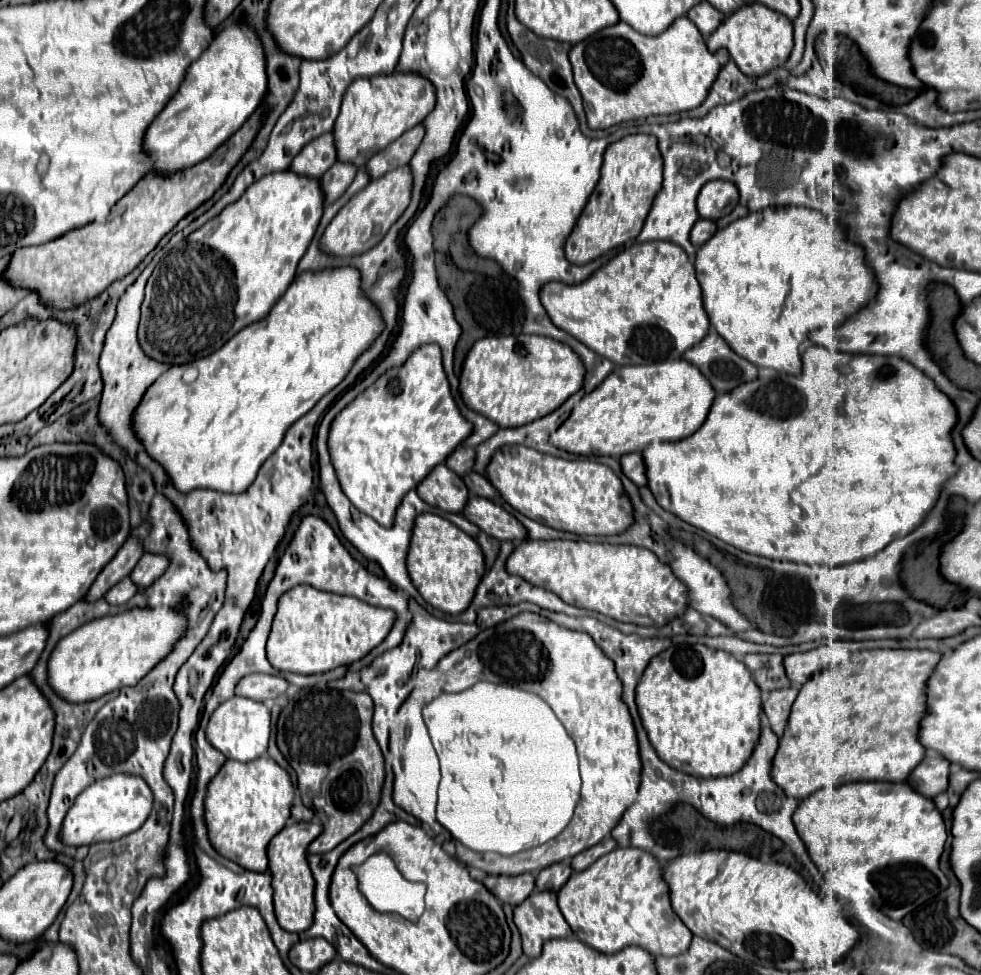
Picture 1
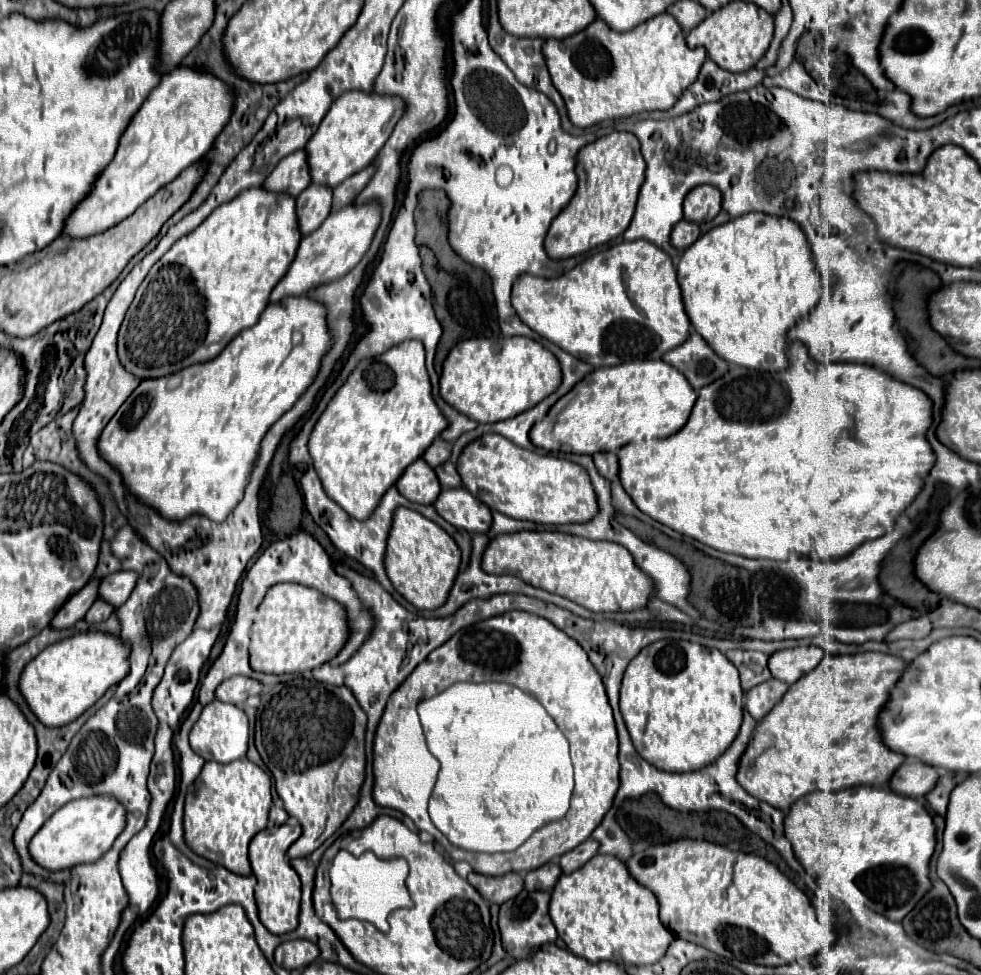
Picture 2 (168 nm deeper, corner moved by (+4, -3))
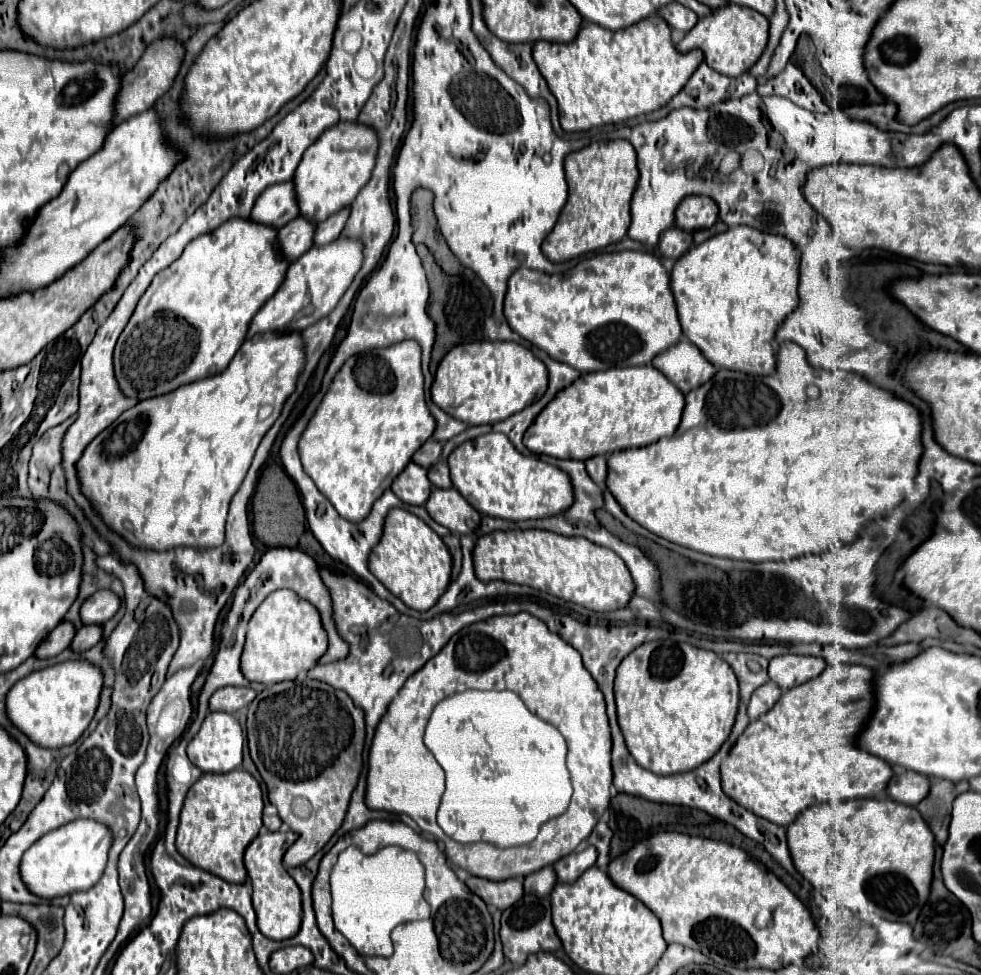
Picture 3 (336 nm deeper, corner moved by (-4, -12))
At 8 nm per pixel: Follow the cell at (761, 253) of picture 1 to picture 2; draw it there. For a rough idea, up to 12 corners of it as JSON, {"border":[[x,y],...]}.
{"border":[[760,212],[676,266],[694,330],[726,362],[782,370],[822,296],[806,236]]}

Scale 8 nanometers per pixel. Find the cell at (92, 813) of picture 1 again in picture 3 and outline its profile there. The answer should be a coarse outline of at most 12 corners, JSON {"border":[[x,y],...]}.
{"border":[[70,821],[40,837],[20,871],[40,897],[98,883],[112,829]]}

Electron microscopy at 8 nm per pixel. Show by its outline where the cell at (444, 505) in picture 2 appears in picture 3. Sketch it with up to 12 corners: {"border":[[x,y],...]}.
{"border":[[432,489],[430,517],[474,535],[482,515],[452,489]]}

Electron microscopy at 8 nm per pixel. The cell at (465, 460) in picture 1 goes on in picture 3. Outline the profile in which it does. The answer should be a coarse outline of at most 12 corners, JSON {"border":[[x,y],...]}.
{"border":[[428,439],[414,455],[422,467],[432,467],[442,455],[442,443]]}

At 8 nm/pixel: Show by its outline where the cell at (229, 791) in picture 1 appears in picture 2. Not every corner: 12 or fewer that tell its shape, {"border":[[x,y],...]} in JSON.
{"border":[[206,762],[184,802],[184,840],[248,876],[270,774]]}

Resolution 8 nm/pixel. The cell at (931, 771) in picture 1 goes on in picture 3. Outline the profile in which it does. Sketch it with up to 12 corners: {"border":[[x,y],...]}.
{"border":[[916,771],[898,773],[886,793],[904,805],[920,803],[930,779]]}

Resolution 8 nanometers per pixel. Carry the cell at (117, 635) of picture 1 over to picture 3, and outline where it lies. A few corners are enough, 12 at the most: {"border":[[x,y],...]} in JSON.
{"border":[[74,659],[30,673],[8,717],[42,747],[72,745],[104,673]]}

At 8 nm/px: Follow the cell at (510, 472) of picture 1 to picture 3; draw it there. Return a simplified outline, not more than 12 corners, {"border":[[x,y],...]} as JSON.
{"border":[[500,433],[452,451],[454,487],[482,515],[556,517],[566,471]]}

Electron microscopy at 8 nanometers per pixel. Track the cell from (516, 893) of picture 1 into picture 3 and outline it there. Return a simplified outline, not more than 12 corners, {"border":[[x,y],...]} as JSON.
{"border":[[470,877],[466,885],[484,903],[500,911],[524,895],[518,879],[486,881]]}

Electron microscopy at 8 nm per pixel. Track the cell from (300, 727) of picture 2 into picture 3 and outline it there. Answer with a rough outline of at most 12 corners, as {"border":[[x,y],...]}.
{"border":[[300,675],[248,709],[250,755],[298,833],[286,867],[340,829],[364,711]]}

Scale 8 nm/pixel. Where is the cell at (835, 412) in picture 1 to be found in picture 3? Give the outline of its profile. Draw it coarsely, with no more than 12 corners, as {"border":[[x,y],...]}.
{"border":[[780,345],[608,459],[644,529],[752,563],[906,499],[922,415]]}

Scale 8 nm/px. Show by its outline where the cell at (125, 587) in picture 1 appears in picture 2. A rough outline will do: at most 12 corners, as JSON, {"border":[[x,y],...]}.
{"border":[[94,602],[84,616],[88,624],[104,622],[114,608],[106,602]]}

